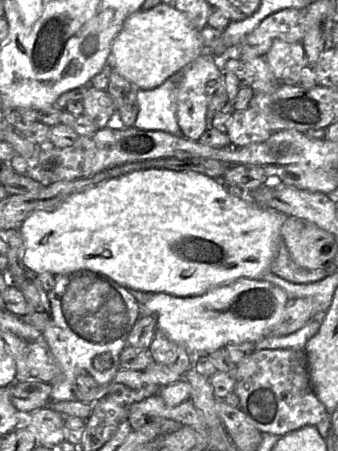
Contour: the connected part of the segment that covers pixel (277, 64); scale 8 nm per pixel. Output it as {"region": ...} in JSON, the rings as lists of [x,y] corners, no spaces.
{"region":[[[275,40],[265,59],[281,82],[296,80],[300,70],[308,65],[302,42]]]}

